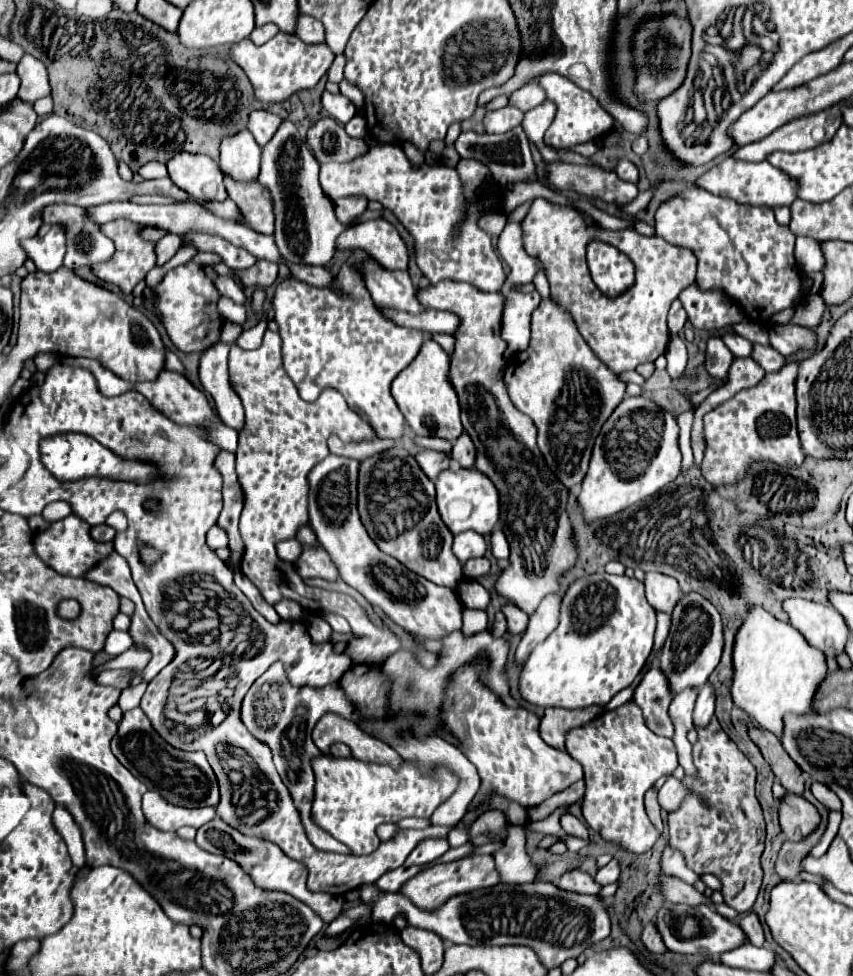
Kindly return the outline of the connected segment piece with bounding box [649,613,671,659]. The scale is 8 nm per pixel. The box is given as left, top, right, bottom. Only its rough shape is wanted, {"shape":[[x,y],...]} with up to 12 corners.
{"shape":[[657,613],[655,645],[649,659],[657,659],[669,635],[671,619],[665,613]]}

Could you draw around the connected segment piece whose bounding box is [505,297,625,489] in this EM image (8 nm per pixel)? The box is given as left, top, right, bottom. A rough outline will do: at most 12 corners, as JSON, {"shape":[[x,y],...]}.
{"shape":[[553,297],[507,361],[513,405],[567,489],[625,385]]}

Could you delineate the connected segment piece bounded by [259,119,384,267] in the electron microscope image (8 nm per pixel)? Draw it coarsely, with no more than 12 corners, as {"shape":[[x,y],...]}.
{"shape":[[281,121],[263,147],[259,183],[273,195],[285,261],[325,267],[341,225],[319,163]]}

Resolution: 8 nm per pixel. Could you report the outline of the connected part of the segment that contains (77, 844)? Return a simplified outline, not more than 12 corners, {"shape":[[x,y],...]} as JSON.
{"shape":[[57,805],[55,829],[71,851],[75,867],[85,867],[81,831],[71,813]]}

